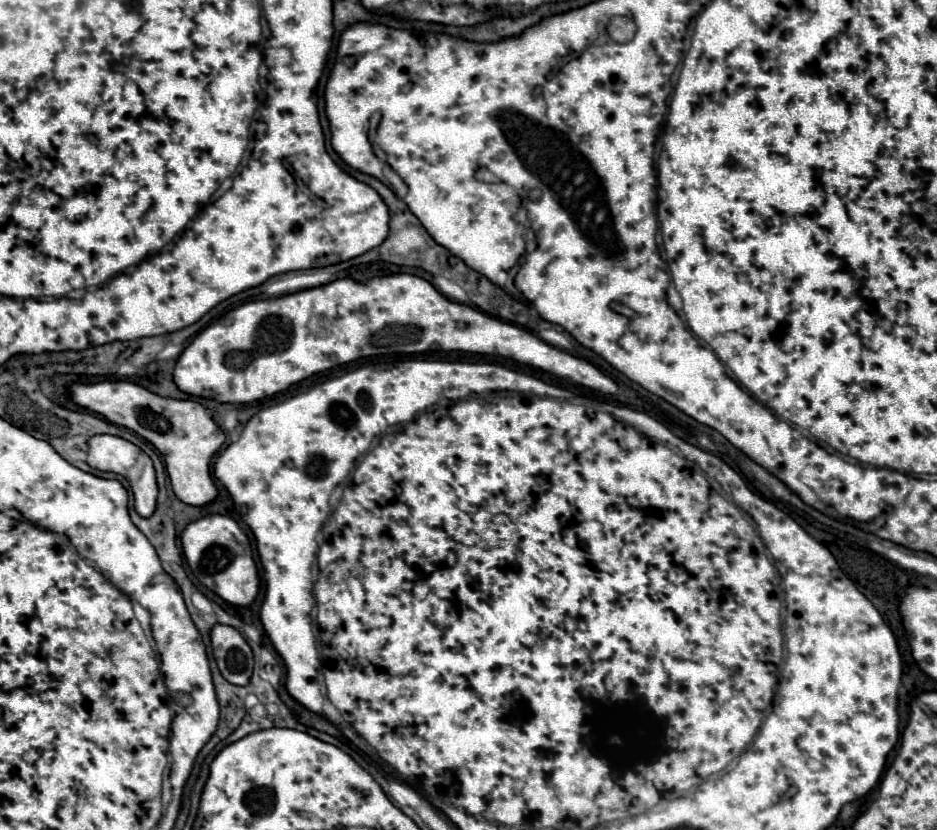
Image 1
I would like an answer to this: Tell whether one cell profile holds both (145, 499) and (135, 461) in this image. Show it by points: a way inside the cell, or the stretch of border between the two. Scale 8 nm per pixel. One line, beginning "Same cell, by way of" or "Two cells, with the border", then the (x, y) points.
Same cell, by way of (134, 481)

